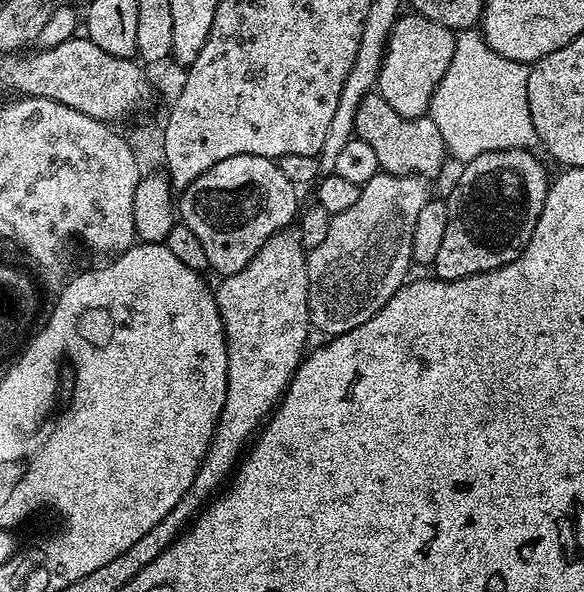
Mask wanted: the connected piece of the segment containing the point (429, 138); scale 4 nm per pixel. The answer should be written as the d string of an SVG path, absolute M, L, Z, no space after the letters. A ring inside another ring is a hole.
M378 94L365 97L357 106L354 135L376 152L380 169L389 176L435 176L443 168L443 159L449 156L447 143L441 138L441 130L437 130L437 122L433 122L430 115L404 120Z

